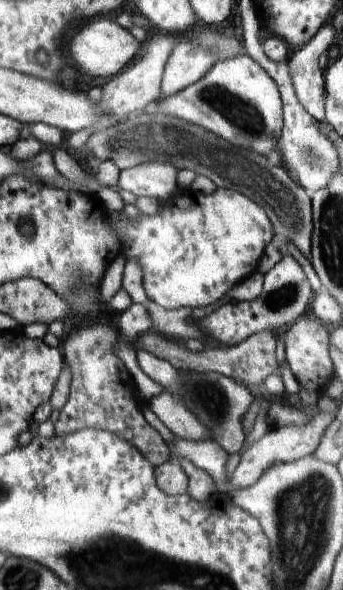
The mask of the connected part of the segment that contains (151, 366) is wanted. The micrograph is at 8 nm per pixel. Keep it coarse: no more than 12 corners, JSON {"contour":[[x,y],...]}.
{"contour":[[139,349],[144,374],[180,395],[228,454],[246,440],[244,383]]}

